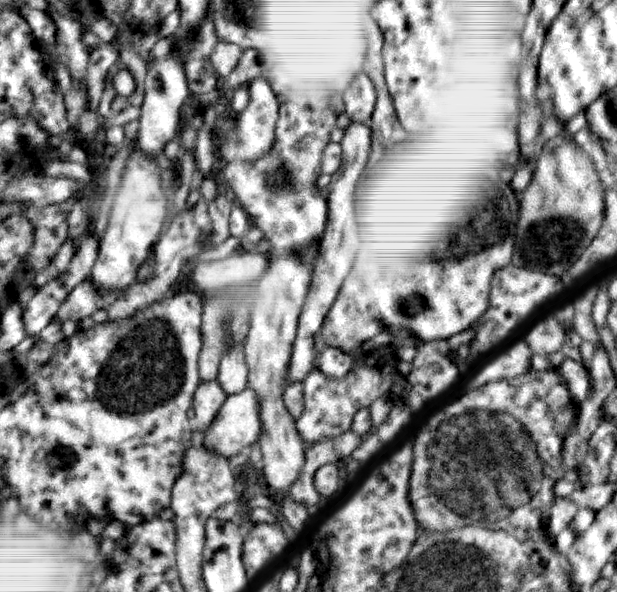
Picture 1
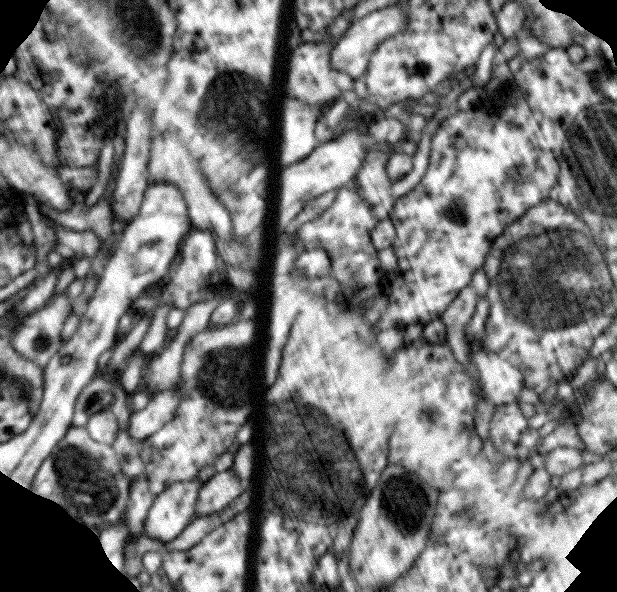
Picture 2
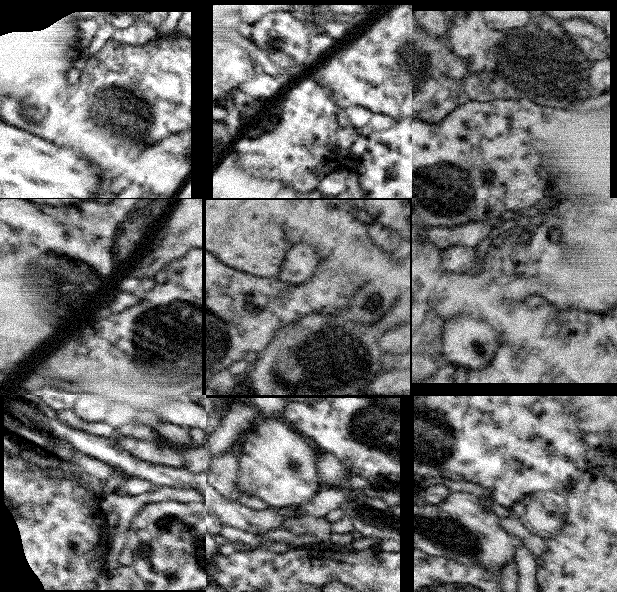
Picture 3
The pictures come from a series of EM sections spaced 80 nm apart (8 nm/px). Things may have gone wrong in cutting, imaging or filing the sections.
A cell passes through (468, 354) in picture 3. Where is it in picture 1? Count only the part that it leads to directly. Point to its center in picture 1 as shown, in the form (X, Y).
(238, 425)

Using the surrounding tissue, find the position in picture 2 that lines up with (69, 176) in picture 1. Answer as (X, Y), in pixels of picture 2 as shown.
(67, 232)

